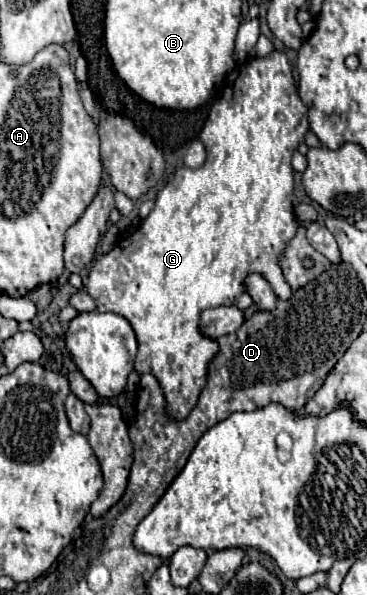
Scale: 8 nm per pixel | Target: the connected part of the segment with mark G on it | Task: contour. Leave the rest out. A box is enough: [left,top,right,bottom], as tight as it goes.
[86,51,310,419]

